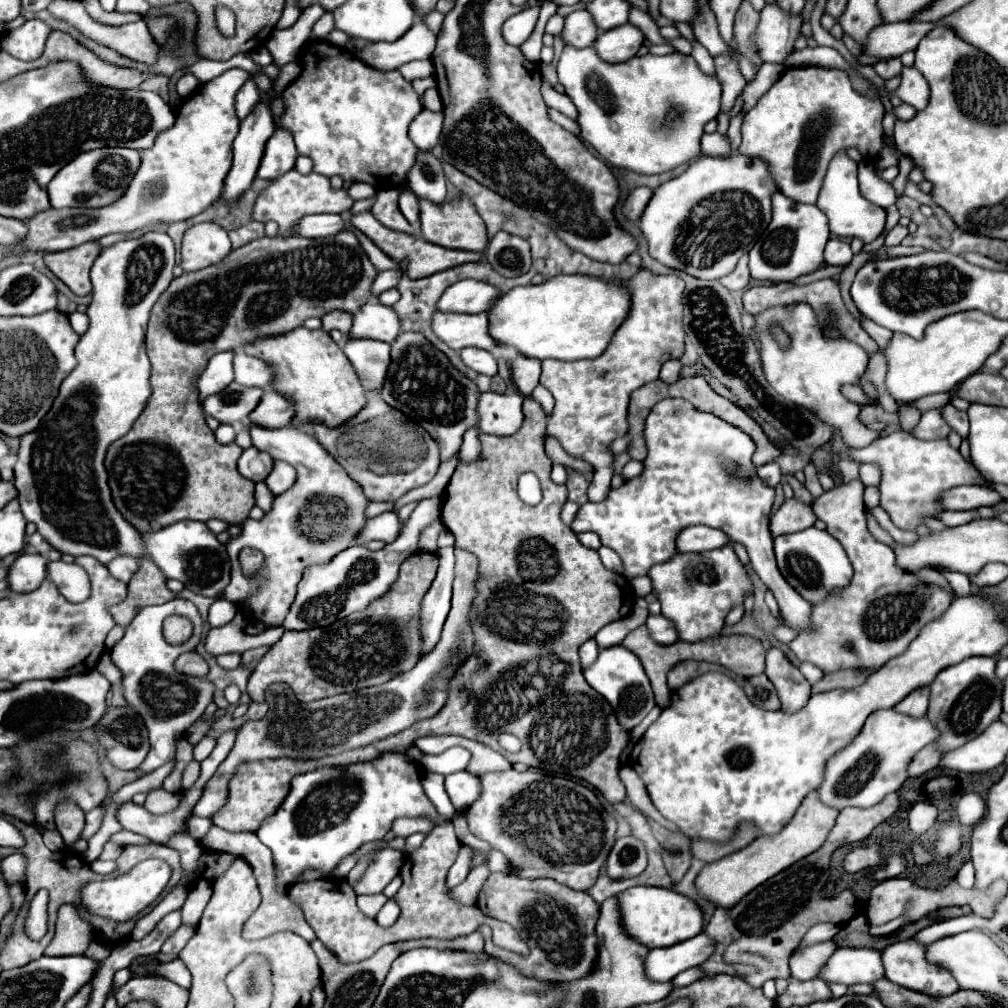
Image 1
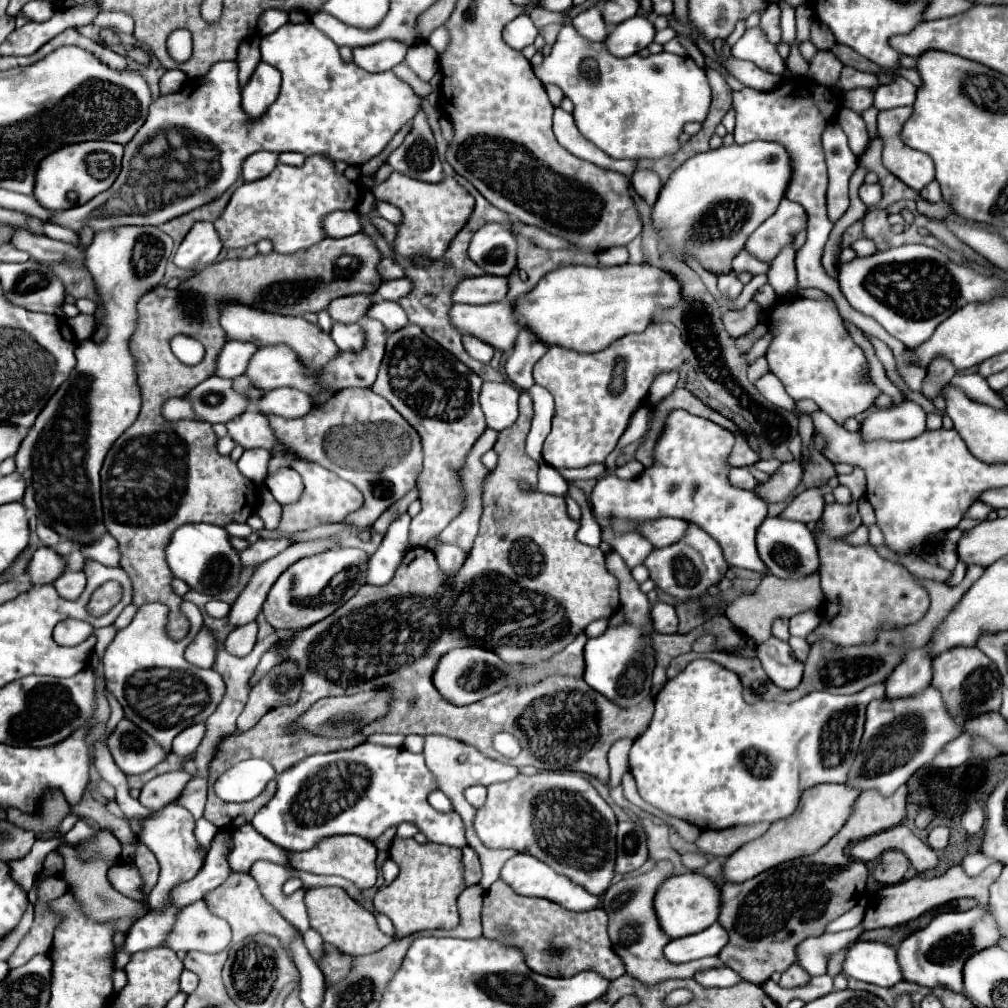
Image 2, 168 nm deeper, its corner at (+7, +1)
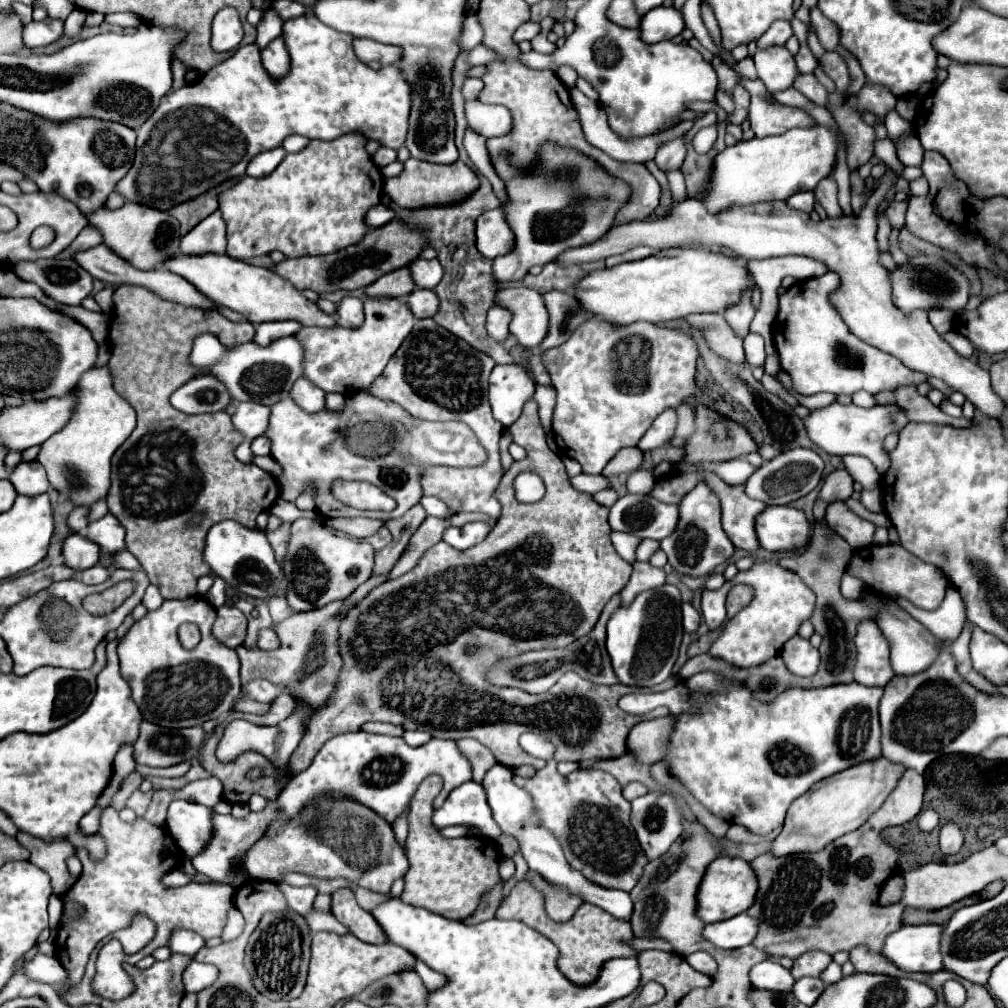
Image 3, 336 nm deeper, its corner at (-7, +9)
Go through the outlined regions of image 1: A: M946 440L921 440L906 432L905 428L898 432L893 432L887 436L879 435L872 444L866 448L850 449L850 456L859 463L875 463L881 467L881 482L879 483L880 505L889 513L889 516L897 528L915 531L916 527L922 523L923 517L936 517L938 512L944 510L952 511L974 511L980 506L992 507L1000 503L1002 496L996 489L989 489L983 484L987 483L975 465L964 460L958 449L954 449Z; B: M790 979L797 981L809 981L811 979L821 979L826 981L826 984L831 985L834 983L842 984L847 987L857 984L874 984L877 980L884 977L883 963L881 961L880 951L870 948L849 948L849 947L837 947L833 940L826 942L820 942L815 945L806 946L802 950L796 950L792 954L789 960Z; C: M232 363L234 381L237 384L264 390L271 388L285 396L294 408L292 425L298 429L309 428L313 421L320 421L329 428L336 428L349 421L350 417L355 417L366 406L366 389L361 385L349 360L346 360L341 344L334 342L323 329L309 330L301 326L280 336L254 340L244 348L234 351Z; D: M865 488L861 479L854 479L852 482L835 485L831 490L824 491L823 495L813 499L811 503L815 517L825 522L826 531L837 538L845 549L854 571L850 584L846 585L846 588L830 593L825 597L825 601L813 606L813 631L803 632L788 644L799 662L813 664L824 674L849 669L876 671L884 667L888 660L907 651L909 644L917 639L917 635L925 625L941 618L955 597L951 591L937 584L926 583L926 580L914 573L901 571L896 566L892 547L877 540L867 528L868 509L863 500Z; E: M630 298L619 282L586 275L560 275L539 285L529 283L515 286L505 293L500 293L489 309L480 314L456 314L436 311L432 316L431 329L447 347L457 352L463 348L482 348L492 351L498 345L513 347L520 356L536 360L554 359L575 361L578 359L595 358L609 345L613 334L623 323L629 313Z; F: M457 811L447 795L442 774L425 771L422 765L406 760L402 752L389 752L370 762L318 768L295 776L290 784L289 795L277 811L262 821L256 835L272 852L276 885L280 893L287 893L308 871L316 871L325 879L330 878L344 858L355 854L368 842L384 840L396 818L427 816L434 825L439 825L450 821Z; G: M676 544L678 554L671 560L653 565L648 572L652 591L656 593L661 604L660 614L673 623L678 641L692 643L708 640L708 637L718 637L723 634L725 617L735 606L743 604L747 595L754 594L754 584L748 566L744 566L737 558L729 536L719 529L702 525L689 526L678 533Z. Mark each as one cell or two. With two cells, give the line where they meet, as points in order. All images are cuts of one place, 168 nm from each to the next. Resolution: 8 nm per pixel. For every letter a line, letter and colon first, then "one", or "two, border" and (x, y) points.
A: two, border (982, 484), (962, 484), (946, 489), (937, 498), (937, 502), (944, 509)
B: two, border (837, 947), (817, 972), (818, 976)
C: two, border (241, 349), (249, 355), (263, 359), (271, 367), (273, 372), (271, 387)
D: one
E: two, border (487, 311), (487, 331), (497, 345)
F: two, border (426, 771), (420, 778), (422, 790), (435, 809), (447, 820)
G: two, border (730, 542), (704, 551), (678, 552)

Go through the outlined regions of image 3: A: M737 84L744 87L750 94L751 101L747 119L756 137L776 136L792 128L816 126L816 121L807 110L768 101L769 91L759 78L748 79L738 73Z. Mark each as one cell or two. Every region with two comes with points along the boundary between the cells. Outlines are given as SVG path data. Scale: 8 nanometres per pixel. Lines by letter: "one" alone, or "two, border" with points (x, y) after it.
A: one

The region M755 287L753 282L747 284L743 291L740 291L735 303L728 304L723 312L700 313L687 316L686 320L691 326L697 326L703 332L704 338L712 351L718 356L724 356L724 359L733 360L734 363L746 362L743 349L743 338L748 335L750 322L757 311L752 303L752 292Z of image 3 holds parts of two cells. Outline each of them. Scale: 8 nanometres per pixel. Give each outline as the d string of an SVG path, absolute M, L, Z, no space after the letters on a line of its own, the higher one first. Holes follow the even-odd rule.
M753 282L747 284L744 290L740 291L735 303L728 304L728 307L725 307L725 311L723 311L724 318L728 320L730 327L742 338L748 335L750 322L757 311L754 303L752 303L754 287L755 284Z
M723 312L692 314L686 320L692 327L701 329L710 348L718 356L724 356L724 359L733 360L734 363L746 362L743 338L730 327Z

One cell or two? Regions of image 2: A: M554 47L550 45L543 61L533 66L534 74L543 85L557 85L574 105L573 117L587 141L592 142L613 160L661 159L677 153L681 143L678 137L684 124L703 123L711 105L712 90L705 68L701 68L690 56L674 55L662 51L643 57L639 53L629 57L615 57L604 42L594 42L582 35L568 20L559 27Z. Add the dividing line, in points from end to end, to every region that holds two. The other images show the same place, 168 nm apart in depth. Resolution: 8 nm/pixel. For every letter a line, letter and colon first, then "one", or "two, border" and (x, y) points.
A: one

